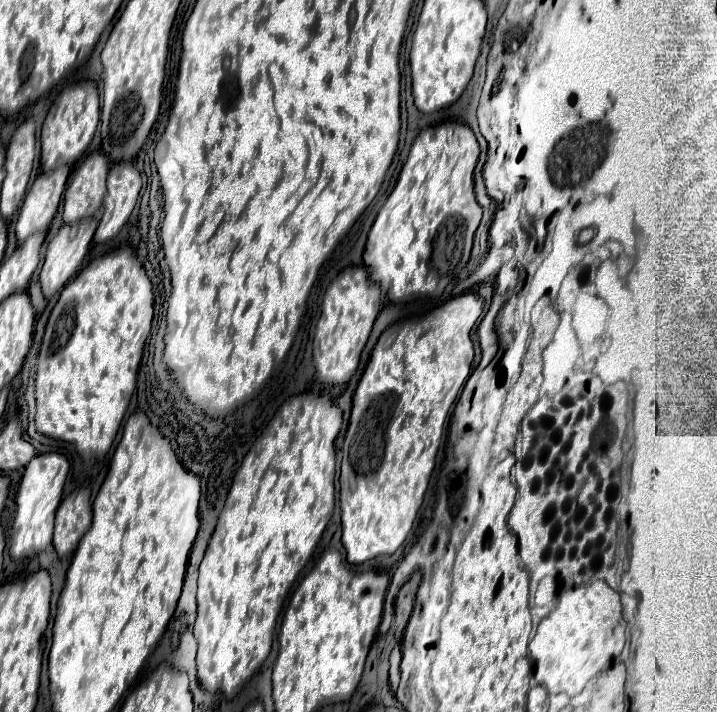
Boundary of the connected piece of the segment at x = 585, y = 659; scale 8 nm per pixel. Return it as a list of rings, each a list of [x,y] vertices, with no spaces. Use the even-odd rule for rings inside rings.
[[[592,582],[588,586],[578,586],[562,592],[558,606],[538,624],[536,636],[530,642],[530,656],[534,660],[534,678],[540,686],[544,686],[552,694],[566,692],[568,696],[576,696],[594,678],[602,668],[606,668],[614,658],[620,656],[626,644],[626,620],[622,618],[620,594],[612,590],[606,582]]]

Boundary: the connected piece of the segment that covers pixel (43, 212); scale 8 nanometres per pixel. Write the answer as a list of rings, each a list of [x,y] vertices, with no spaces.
[[[56,168],[56,172],[40,174],[26,194],[16,222],[16,238],[22,244],[34,232],[46,232],[58,210],[70,168]]]

